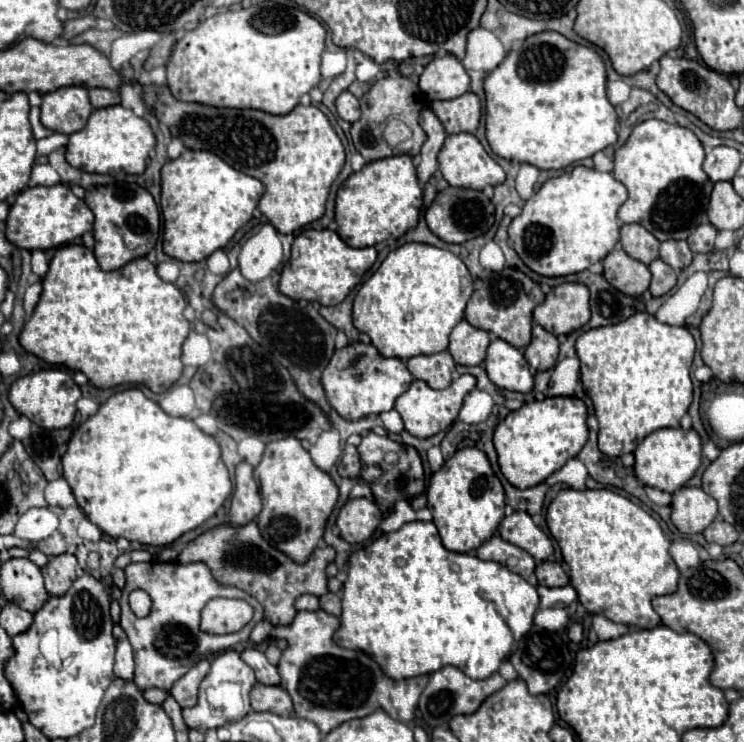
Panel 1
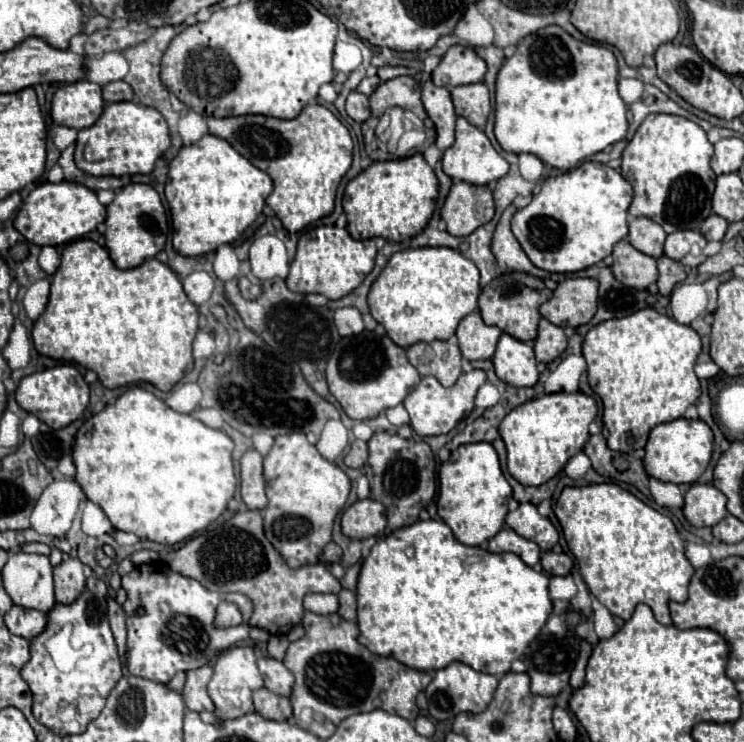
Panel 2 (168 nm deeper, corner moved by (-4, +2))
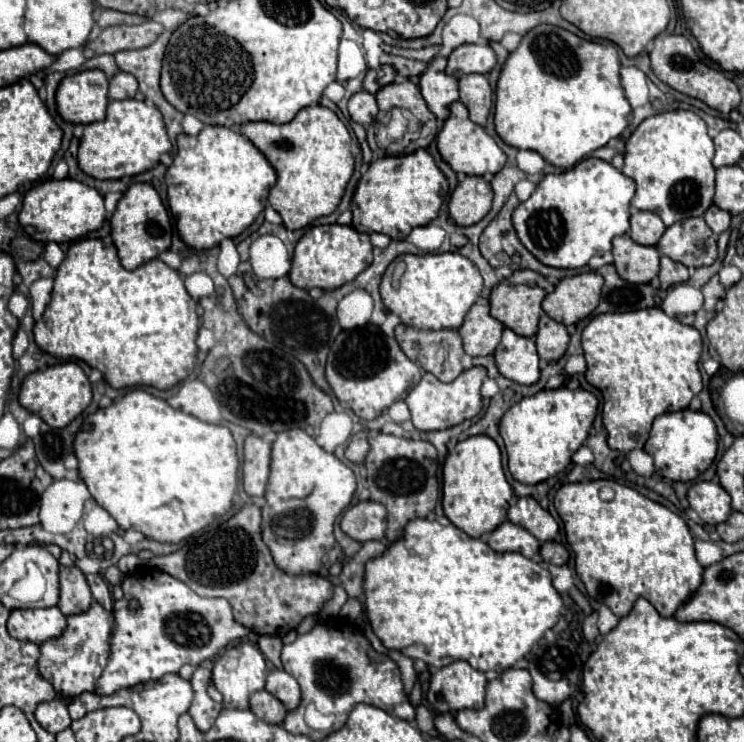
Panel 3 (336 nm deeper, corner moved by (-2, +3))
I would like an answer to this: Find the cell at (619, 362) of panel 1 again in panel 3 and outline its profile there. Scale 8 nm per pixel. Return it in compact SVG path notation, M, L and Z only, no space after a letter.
M679 283L669 289L667 297L659 307L639 309L631 313L603 313L593 317L583 329L583 351L587 359L587 381L597 387L603 395L603 425L609 433L607 441L611 449L617 451L633 451L641 449L647 441L651 423L655 417L667 411L687 409L691 399L701 391L701 373L699 373L699 357L701 357L701 335L693 325L695 313L703 307L703 295L699 289L689 283Z

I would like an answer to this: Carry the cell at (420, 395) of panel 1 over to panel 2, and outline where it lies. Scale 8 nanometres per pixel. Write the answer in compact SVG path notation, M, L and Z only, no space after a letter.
M471 370L461 374L461 378L455 382L455 386L445 388L439 384L437 378L433 376L423 376L421 382L413 388L413 392L405 398L403 406L407 408L411 416L411 426L419 436L437 436L437 434L447 434L457 426L459 420L463 420L475 406L475 394L479 386L485 382L485 372L483 370Z

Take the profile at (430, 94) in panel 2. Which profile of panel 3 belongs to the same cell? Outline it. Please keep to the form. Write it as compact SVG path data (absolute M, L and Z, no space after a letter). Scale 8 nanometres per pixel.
M435 59L419 81L421 95L439 121L447 121L449 107L459 99L457 79L445 73L445 63L445 59Z

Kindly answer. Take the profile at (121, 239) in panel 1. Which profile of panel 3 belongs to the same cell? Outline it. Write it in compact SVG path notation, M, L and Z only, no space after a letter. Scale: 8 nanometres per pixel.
M133 183L117 203L111 217L111 237L119 253L119 261L125 269L137 269L139 265L155 259L171 245L171 221L157 191L149 183Z

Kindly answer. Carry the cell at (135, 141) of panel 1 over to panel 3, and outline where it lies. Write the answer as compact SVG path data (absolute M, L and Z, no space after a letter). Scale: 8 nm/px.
M109 101L107 117L89 123L79 143L79 169L95 179L121 179L153 169L163 153L171 151L171 141L161 117L161 111L147 101Z

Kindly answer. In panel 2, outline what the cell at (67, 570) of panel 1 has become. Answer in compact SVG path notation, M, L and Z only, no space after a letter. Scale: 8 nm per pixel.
M65 556L55 568L55 598L59 604L73 604L85 590L83 564L77 558Z

